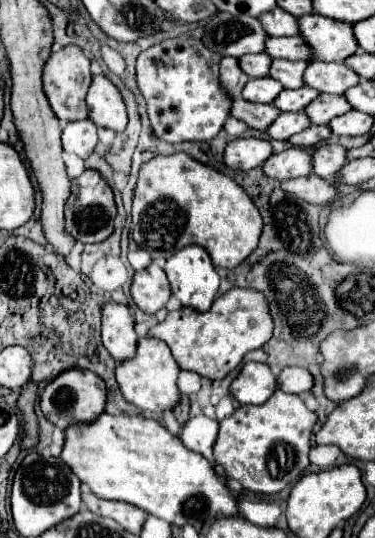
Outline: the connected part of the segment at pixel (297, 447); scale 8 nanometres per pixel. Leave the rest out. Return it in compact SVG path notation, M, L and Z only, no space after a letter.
M277 388L273 398L269 398L269 402L261 406L239 406L231 416L219 422L219 434L213 446L215 462L223 464L225 476L239 480L243 488L253 490L257 494L275 494L283 490L289 482L295 482L309 466L307 454L309 454L315 422L317 422L317 414L311 412L297 394L287 394L281 388Z

